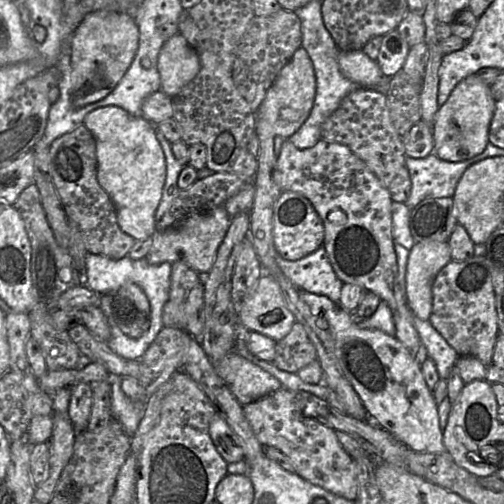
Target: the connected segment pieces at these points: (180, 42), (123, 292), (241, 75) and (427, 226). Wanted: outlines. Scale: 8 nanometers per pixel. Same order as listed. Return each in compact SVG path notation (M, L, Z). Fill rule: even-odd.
M177 33L162 46L157 66L161 91L172 98L195 78L200 70L200 61L184 36Z
M127 282L112 295L111 317L119 330L128 337L139 338L148 330L149 301L138 285Z
M281 9L269 16L255 16L250 21L235 50L232 78L255 115L268 89L301 45L301 21L292 11Z
M453 197L426 198L411 210L410 230L417 242L448 242L457 225Z

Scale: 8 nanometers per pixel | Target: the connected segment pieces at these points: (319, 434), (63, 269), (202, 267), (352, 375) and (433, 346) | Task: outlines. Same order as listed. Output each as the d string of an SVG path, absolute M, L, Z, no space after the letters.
M282 386L272 394L245 405L243 412L258 441L264 447L273 446L284 453L291 460L296 474L335 495L351 501L356 500L358 481L353 459L340 445L334 429L302 413L295 402L292 390Z
M34 183L28 185L20 193L13 206L24 221L31 245L31 277L37 293L37 300L28 314L15 311L6 314L5 326L10 348L9 372L22 377L23 385L29 394L27 406L33 416L51 416L54 412L52 396L41 389L38 379L31 370L26 355L26 342L29 335L38 342L48 371L76 369L81 354L68 331L58 330L53 326L52 314L56 310L60 310L57 308L57 302L61 294L72 287L81 285L82 275L79 275L78 270L74 268L69 251L57 243L43 209L39 190Z
M224 205L207 212L193 213L176 228L155 231L151 249L145 258L152 265L183 262L203 277L212 269L217 251L230 228L231 221L232 218Z
M300 291L300 296L313 314L328 322L342 371L358 394L369 419L373 419L409 449L428 453L446 452L438 405L415 355L395 336L378 329L361 328L353 313L344 310L328 297L306 291Z
M413 315L412 321L420 336L421 343L426 347L428 357L436 365L440 379L448 379L459 355L432 326L429 320L424 321Z

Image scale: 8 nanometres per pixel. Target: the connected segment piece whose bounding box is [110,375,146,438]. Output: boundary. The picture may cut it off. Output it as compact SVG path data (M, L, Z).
M111 376L110 381L112 383L112 415L132 438L144 417L146 402L134 402L124 394L121 389L122 377Z

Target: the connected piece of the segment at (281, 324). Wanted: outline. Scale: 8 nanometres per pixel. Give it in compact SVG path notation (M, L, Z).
M263 274L240 306L240 323L247 331L258 332L278 343L290 333L295 322L280 286L271 276Z

